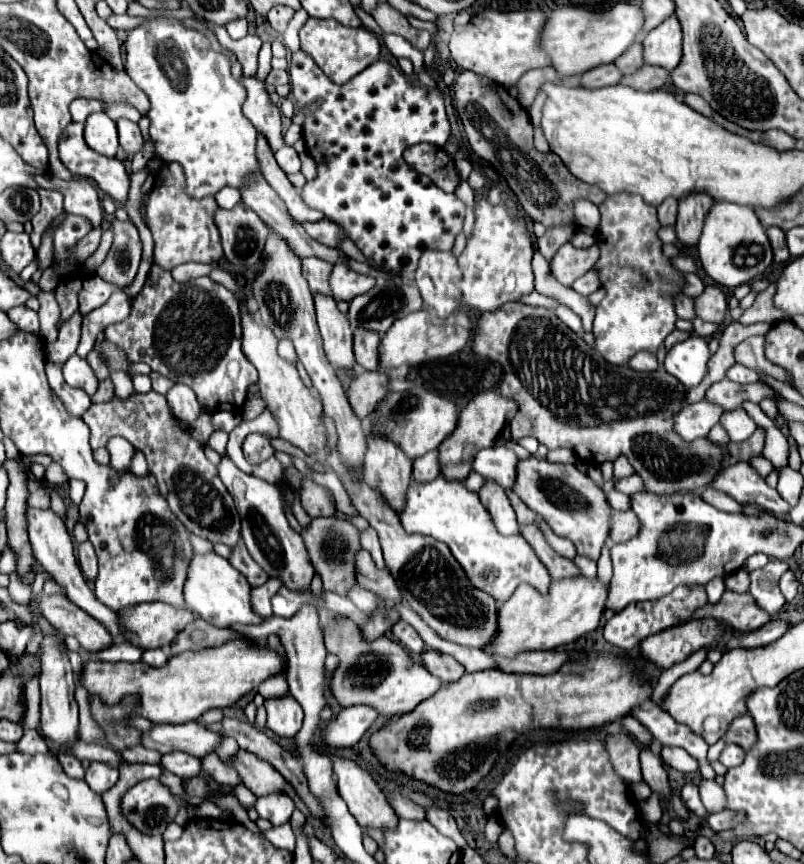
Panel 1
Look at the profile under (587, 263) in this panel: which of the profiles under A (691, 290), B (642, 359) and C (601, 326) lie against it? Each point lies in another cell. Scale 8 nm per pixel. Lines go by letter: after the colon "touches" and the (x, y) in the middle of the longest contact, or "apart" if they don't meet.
A: apart
B: apart
C: touches (599, 253)

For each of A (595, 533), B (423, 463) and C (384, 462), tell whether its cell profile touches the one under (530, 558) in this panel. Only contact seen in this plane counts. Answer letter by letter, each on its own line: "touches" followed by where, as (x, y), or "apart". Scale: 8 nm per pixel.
A: apart
B: touches (425, 482)
C: touches (405, 498)

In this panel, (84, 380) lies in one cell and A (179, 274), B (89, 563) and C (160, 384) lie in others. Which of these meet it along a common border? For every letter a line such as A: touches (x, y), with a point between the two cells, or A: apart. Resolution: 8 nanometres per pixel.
A: apart
B: apart
C: apart

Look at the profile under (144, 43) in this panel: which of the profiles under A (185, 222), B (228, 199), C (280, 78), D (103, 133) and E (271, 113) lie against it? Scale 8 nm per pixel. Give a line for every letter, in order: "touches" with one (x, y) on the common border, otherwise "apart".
A: touches (185, 181)
B: touches (224, 186)
C: apart
D: apart
E: touches (242, 106)

